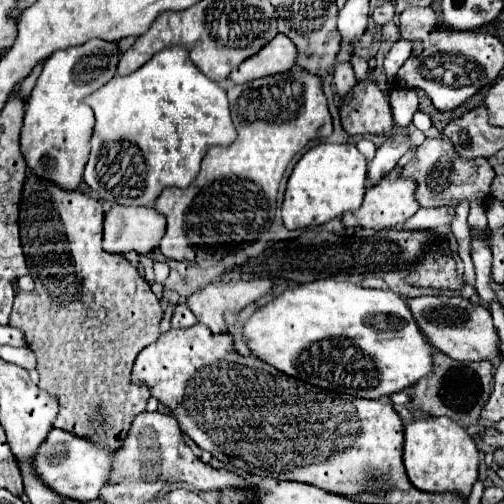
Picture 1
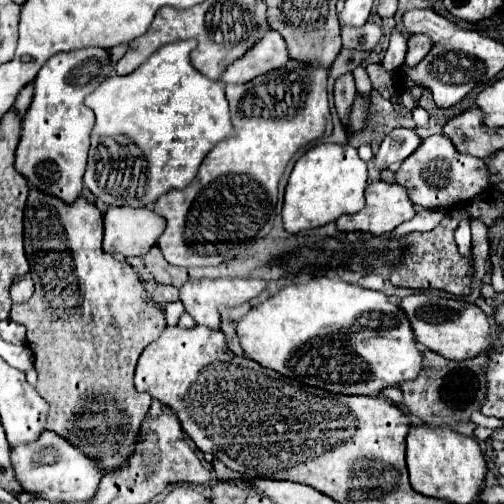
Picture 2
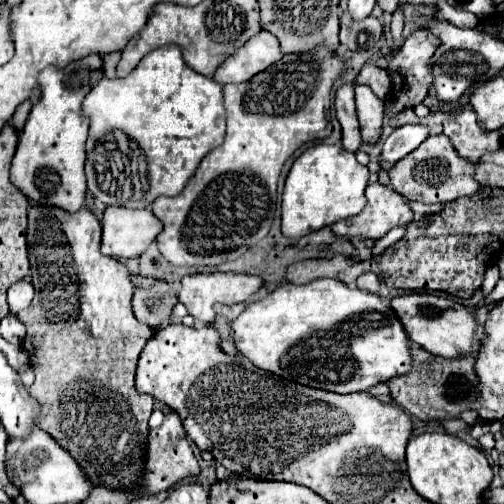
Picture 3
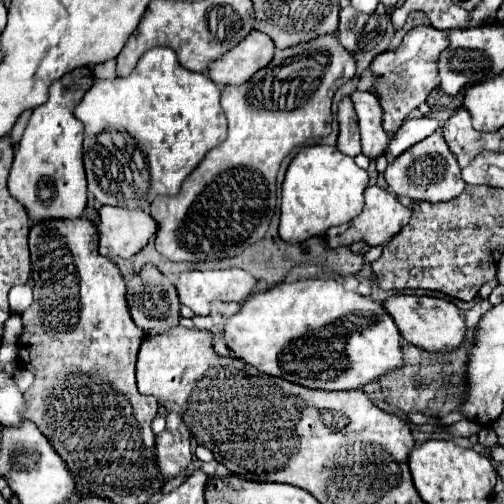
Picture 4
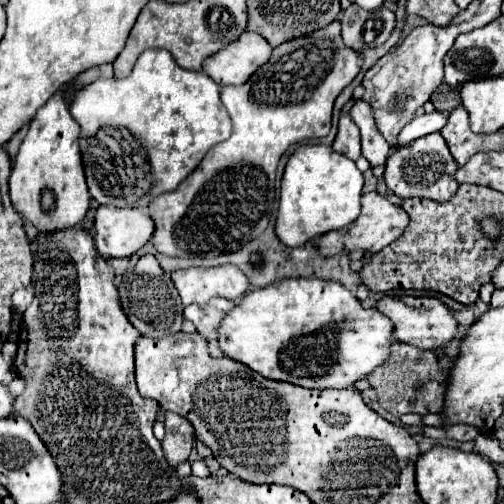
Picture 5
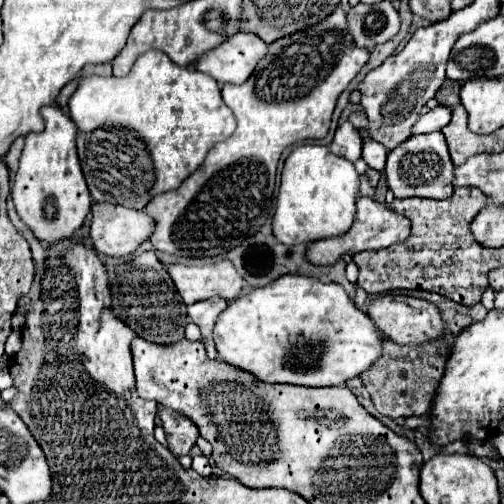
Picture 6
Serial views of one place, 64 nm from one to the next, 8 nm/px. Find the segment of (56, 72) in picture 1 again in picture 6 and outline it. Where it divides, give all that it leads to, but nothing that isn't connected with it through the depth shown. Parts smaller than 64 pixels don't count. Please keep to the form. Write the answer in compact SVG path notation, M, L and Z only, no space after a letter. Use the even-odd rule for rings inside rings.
M58 106L42 108L42 118L46 122L44 132L26 138L20 168L14 176L12 198L20 220L40 242L52 246L76 234L90 212L92 200L76 154L76 124Z

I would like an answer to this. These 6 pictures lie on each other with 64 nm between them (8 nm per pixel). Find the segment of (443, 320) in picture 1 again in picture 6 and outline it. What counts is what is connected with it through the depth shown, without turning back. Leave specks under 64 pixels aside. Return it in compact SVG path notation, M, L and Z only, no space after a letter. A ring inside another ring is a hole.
M384 294L370 302L366 314L372 318L376 328L396 344L422 344L428 340L436 340L444 334L444 322L438 308L426 300Z

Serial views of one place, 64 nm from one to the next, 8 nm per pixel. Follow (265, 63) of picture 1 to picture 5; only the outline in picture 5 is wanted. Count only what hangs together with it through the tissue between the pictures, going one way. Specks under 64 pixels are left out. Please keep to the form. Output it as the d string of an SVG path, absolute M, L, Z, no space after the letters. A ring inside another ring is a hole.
M244 32L240 40L230 42L226 48L208 56L202 64L202 72L208 74L216 84L244 84L264 60L268 60L272 46L256 32Z

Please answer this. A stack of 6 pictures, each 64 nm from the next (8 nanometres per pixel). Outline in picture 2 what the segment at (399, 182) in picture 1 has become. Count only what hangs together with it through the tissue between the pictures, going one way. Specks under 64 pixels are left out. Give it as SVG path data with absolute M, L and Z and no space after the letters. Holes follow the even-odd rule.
M378 180L366 188L366 206L356 214L338 218L336 228L340 232L368 232L382 236L414 218L414 214L414 204L408 200L404 188Z

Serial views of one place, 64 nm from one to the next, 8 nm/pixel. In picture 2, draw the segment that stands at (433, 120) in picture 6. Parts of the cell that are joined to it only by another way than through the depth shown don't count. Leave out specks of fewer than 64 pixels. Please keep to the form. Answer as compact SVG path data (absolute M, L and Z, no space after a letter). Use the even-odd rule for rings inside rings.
M394 128L382 142L380 152L376 156L376 168L384 170L402 158L410 156L418 146L422 138L416 132L416 128Z

